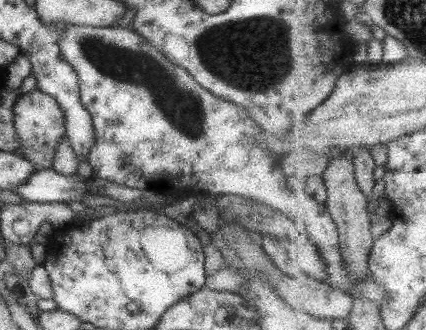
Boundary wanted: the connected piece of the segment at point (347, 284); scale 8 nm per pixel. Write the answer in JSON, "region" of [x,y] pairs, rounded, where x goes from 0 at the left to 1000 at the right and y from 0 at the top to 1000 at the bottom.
{"region":[[[143,64],[131,67],[106,67],[106,79],[122,79],[124,85],[138,88],[136,142],[138,158],[150,173],[148,185],[155,188],[181,227],[181,248],[185,258],[185,303],[192,324],[211,345],[216,361],[218,391],[218,436],[209,445],[204,464],[204,488],[214,506],[216,536],[225,545],[268,548],[277,561],[291,561],[291,567],[319,567],[319,573],[357,573],[359,585],[376,585],[380,591],[394,585],[408,585],[413,597],[472,597],[477,588],[502,594],[509,588],[545,585],[561,591],[573,603],[587,624],[599,609],[601,615],[620,618],[624,627],[643,630],[657,645],[671,652],[683,679],[718,682],[725,730],[742,739],[749,748],[751,767],[768,797],[768,824],[772,827],[770,858],[784,870],[803,873],[817,885],[831,903],[864,903],[876,912],[887,930],[894,930],[913,915],[913,894],[904,870],[887,858],[876,836],[862,839],[854,852],[833,852],[824,833],[812,821],[805,773],[800,764],[800,724],[798,703],[789,673],[779,664],[772,633],[763,618],[754,618],[742,609],[728,588],[718,585],[714,573],[695,576],[685,567],[683,518],[669,512],[662,488],[641,476],[636,464],[617,439],[608,439],[599,427],[599,409],[610,397],[610,385],[601,373],[592,373],[592,361],[582,355],[580,333],[568,321],[554,318],[552,309],[531,303],[521,294],[507,294],[491,276],[469,264],[451,236],[448,227],[432,215],[425,203],[399,191],[373,155],[357,148],[329,106],[319,103],[312,91],[296,91],[282,79],[254,79],[254,82],[211,82],[211,79],[183,79],[164,76],[162,70],[146,70]]]}

